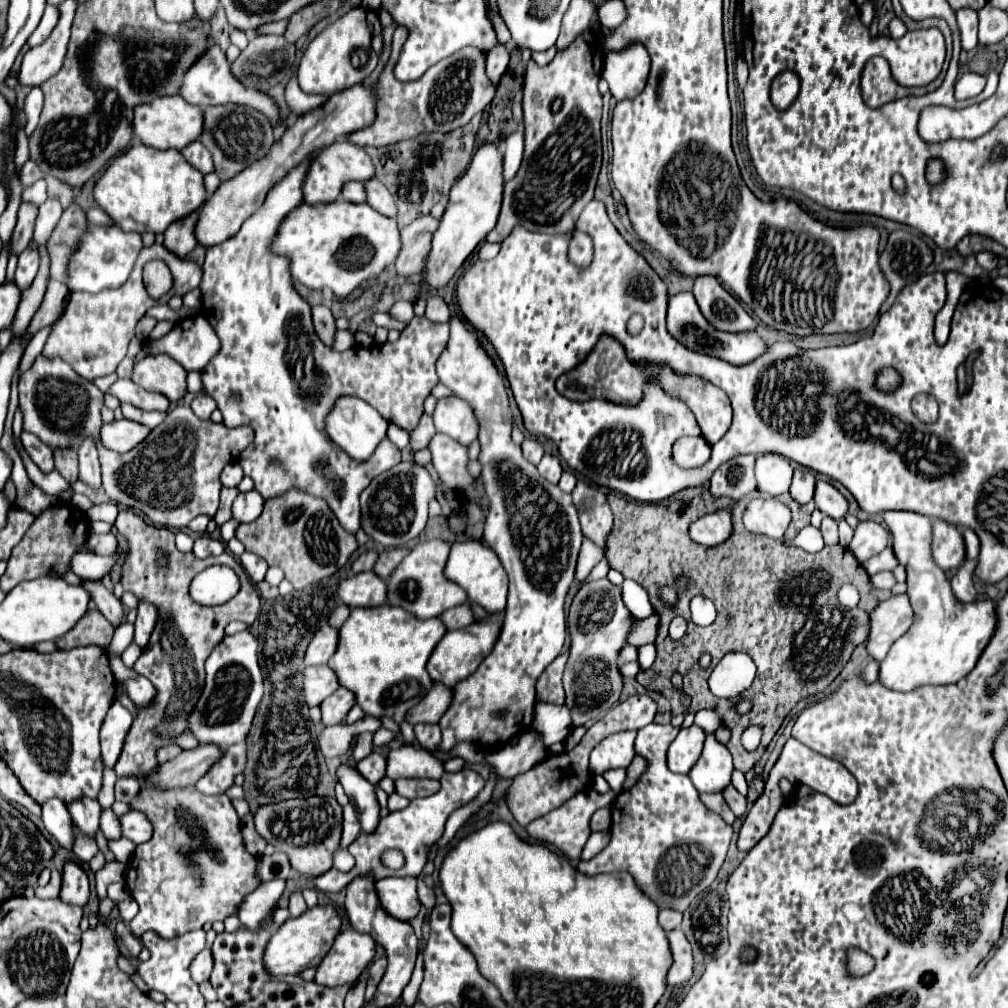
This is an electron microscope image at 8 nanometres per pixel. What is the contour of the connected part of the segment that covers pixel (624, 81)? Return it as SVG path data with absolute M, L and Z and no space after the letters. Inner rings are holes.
M630 44L622 50L606 50L602 78L610 84L610 92L616 100L638 96L646 84L648 72L650 56L642 44Z

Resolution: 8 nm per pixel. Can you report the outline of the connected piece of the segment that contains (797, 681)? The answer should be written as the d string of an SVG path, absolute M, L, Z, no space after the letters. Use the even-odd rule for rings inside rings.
M702 490L690 502L670 498L666 502L642 504L614 492L608 492L608 500L614 512L614 526L606 540L608 566L622 572L624 578L636 580L648 592L654 614L660 616L658 636L654 642L658 652L656 662L648 670L640 672L636 680L644 688L666 696L672 704L672 714L696 714L700 708L716 710L722 722L732 730L732 738L726 746L734 756L734 766L748 772L762 758L770 740L800 698L804 700L806 696L822 692L842 672L852 650L866 640L868 614L886 600L890 592L874 590L868 574L852 554L850 560L840 560L840 554L836 554L836 558L834 554L808 554L800 548L788 548L768 536L748 532L742 524L744 506L748 502L746 498L734 502L734 536L718 548L702 548L688 536L688 526L694 520L714 508L720 508L710 490ZM682 574L690 578L690 586L688 590L680 590L678 608L668 610L658 600L658 590L662 584L678 588L676 578ZM846 582L860 590L860 604L854 610L844 610L836 598L838 588ZM694 594L702 594L716 604L718 618L714 624L700 628L690 620L688 604ZM674 616L684 616L688 622L688 630L680 640L672 640L668 636L668 626ZM732 650L746 652L758 668L754 684L744 692L744 700L754 702L754 710L746 716L730 710L730 700L720 700L708 690L708 684L704 682L706 670L698 664L704 652L724 656ZM674 672L682 674L684 692L694 698L688 708L680 706L678 690L670 682ZM750 724L764 728L764 736L756 752L748 752L740 744L740 734Z

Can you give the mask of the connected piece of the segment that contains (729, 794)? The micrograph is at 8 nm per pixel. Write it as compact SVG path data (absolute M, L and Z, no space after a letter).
M730 784L724 792L724 800L726 800L726 804L730 806L730 810L740 818L740 816L744 816L746 814L746 798Z

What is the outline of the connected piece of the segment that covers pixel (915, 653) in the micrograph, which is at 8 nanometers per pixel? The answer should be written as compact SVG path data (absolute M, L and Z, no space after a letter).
M898 510L898 512L884 512L882 518L892 532L894 556L906 568L906 584L908 584L906 594L908 594L910 606L914 610L914 624L910 626L910 630L902 638L898 638L892 644L888 656L880 662L878 680L886 688L898 690L898 692L912 692L914 688L920 688L920 686L954 684L976 666L976 662L982 654L982 648L990 642L990 636L994 634L994 606L996 606L996 602L978 600L974 604L962 604L960 600L954 598L946 574L930 560L930 528L932 528L932 524L930 524L928 516Z

